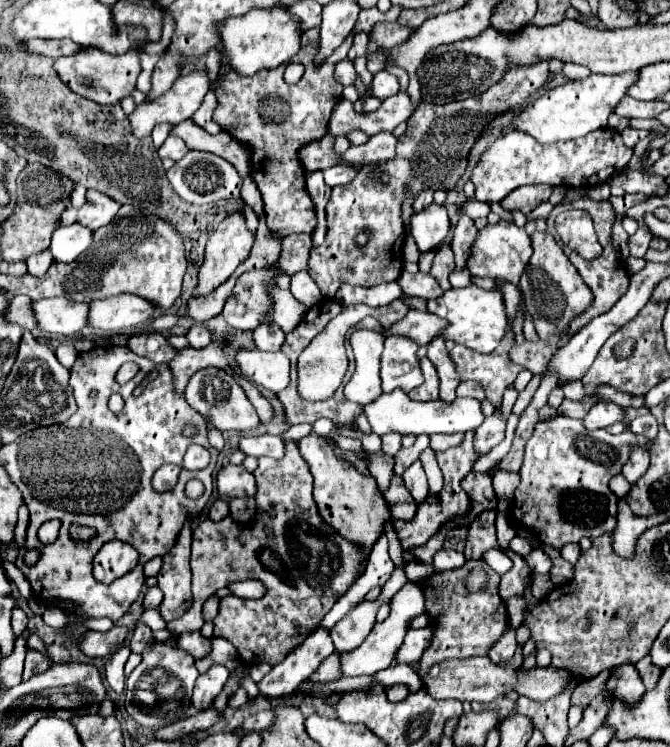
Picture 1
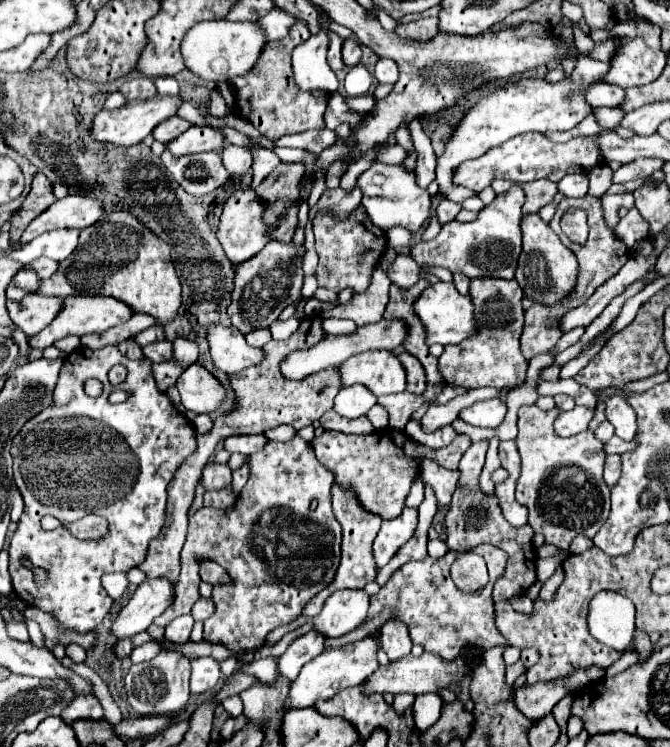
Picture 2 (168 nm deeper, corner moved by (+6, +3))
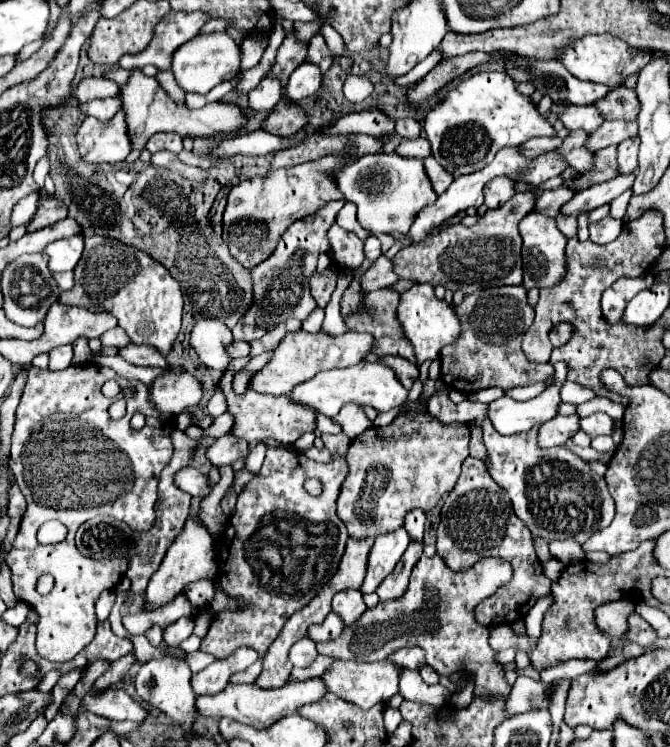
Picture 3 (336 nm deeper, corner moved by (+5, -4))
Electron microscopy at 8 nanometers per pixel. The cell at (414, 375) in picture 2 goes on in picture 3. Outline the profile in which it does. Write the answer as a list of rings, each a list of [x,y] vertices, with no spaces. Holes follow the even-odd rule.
[[[383,356],[383,358],[379,358],[379,362],[385,364],[385,366],[389,366],[391,370],[395,370],[399,382],[401,382],[403,386],[407,386],[407,390],[411,388],[413,380],[419,376],[417,364],[405,360],[405,358],[399,358],[399,356]]]

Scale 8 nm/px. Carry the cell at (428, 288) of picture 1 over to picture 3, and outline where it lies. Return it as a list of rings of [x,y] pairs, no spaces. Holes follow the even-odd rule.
[[[379,256],[373,262],[373,266],[365,270],[365,274],[361,278],[361,288],[365,292],[371,292],[371,290],[379,290],[379,288],[389,288],[397,280],[399,280],[399,276],[393,272],[391,260],[387,260],[385,256]]]

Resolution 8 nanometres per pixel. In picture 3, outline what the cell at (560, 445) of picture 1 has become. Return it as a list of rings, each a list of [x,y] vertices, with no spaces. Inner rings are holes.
[[[483,420],[481,428],[487,448],[485,466],[491,478],[509,494],[515,514],[533,536],[541,536],[547,542],[575,538],[583,544],[591,534],[603,530],[613,520],[615,504],[603,476],[597,476],[585,460],[567,448],[537,448],[537,426],[511,436],[497,434],[489,420]]]

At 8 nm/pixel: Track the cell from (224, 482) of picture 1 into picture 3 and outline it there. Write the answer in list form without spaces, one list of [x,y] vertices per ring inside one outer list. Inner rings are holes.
[[[191,466],[181,468],[181,470],[173,476],[173,484],[175,484],[179,490],[191,494],[191,496],[205,498],[205,496],[209,494],[209,492],[207,492],[207,490],[209,490],[209,480],[207,480],[207,476],[203,476],[199,470],[195,470],[195,468],[191,468]]]

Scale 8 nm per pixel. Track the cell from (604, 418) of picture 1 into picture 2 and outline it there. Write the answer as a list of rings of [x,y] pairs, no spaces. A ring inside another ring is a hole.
[[[574,407],[572,411],[560,411],[554,429],[560,437],[570,437],[584,431],[592,421],[592,417],[594,417],[594,409],[588,407]]]

